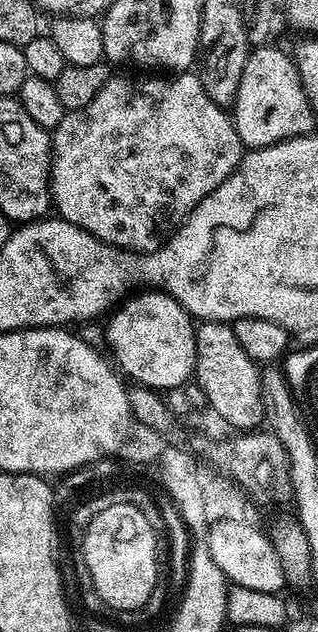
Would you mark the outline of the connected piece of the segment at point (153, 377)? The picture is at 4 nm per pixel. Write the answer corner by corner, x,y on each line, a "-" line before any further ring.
160,291
138,292
130,296
108,321
105,337
113,352
112,360
130,382
151,390
168,391
182,388
194,376
197,368
195,321
171,295

